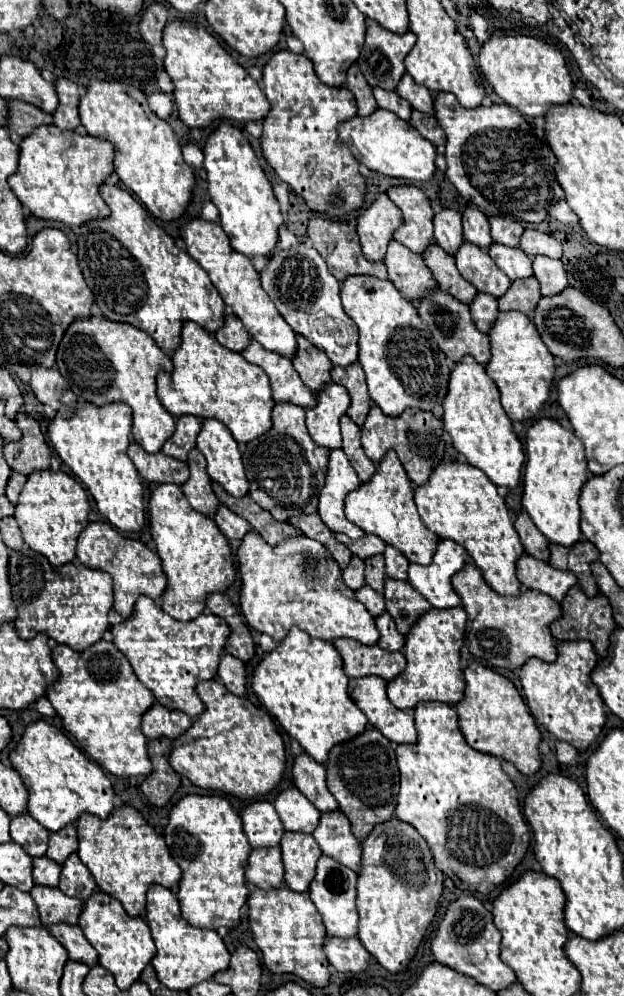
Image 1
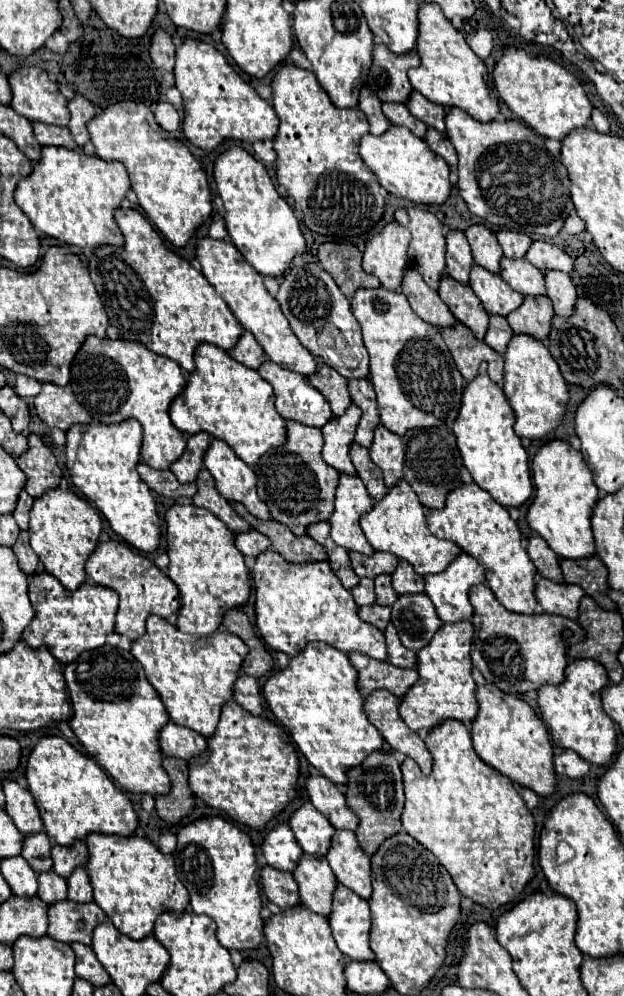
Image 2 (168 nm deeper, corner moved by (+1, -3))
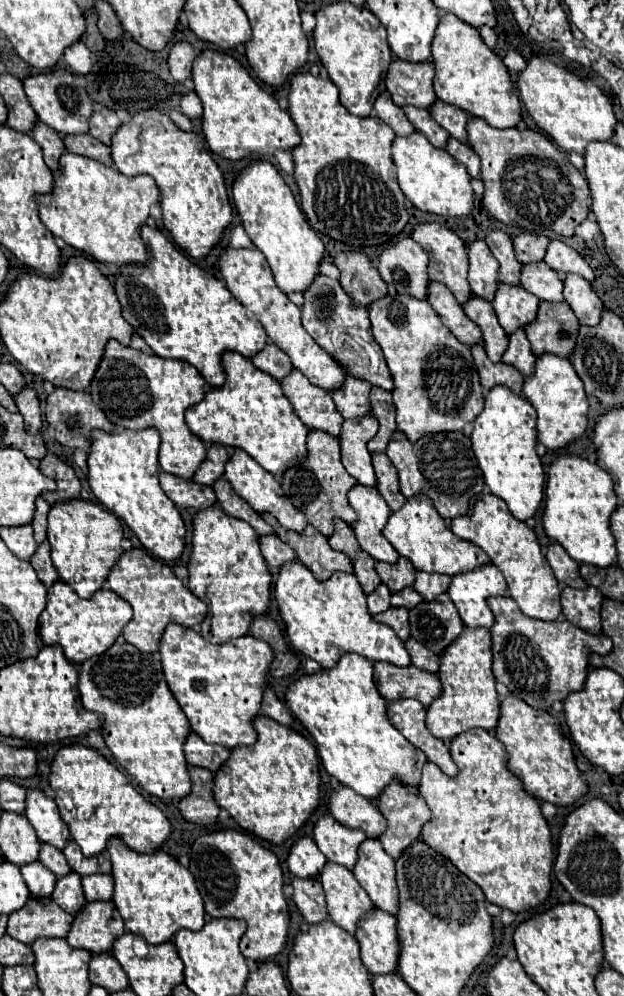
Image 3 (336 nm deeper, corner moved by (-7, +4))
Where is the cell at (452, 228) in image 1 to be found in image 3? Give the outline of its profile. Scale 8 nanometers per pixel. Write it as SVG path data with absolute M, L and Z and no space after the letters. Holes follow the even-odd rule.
M477 240L467 246L469 252L469 284L475 296L491 302L497 290L497 270L499 262L489 254L489 246L483 240Z

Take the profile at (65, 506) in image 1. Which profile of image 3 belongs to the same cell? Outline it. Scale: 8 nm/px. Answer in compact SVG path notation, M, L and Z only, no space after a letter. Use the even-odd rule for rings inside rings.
M77 498L77 502L55 504L51 508L47 540L51 544L51 558L59 578L81 598L91 598L97 590L103 588L107 574L125 552L121 546L123 528L119 518L103 506L83 498Z

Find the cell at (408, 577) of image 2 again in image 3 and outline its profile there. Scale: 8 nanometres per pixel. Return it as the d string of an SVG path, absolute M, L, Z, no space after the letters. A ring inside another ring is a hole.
M417 572L417 578L415 578L415 590L427 600L427 602L433 602L439 594L447 592L449 590L449 584L451 584L451 578L443 576L443 574L419 574Z

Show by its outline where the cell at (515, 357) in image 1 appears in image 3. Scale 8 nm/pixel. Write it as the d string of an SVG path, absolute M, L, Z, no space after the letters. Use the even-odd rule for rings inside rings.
M553 354L539 356L535 362L535 374L525 378L523 396L537 410L539 442L547 450L561 450L587 432L589 400L583 390L583 382L579 380L577 372L573 370L573 366L567 358L559 358Z

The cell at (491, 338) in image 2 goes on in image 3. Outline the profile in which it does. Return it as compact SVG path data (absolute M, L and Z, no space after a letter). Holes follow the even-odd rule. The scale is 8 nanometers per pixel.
M517 330L509 336L509 348L503 354L503 362L515 366L523 376L529 376L535 370L535 356L531 352L525 330Z

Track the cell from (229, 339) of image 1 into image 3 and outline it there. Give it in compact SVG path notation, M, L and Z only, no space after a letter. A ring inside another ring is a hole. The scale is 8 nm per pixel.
M269 342L265 350L261 350L259 354L255 354L255 356L251 358L251 362L253 362L259 370L271 374L271 376L277 378L277 380L283 380L283 378L289 376L291 370L293 370L293 364L291 364L289 356L287 356L281 348L277 348L273 342Z

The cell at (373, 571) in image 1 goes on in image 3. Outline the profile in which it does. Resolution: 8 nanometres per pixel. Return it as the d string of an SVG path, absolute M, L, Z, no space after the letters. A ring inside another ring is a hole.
M413 588L403 590L403 594L393 594L393 596L391 596L391 604L393 604L395 608L407 608L407 610L411 610L411 608L415 608L419 602L423 602L423 598L421 598Z

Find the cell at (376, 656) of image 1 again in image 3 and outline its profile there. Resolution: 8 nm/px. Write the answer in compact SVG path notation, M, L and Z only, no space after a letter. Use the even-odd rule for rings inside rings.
M375 662L375 684L385 700L415 698L429 706L441 694L441 682L437 674L427 674L415 666L399 668L389 662Z

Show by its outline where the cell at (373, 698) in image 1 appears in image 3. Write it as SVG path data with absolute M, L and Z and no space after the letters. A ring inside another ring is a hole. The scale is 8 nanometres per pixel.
M395 700L389 702L389 720L397 726L397 730L417 746L427 760L435 762L447 776L457 776L457 764L451 760L449 748L443 740L435 738L425 724L427 708L417 700Z

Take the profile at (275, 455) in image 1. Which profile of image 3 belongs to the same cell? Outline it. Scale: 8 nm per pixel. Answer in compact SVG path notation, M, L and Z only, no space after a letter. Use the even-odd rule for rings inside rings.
M313 430L309 432L309 438L307 438L307 450L309 450L307 462L303 462L299 470L289 470L287 474L283 474L281 488L287 494L287 498L291 498L293 506L303 510L303 514L307 514L309 524L313 524L321 534L331 536L335 518L343 518L349 526L353 526L357 520L355 510L347 502L347 492L357 482L353 476L349 476L349 472L341 464L337 438L329 438L329 434Z

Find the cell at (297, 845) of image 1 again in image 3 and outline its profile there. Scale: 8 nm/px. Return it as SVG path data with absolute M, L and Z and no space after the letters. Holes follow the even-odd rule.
M327 862L319 880L327 896L329 918L345 932L355 934L359 920L375 910L375 904L359 886L353 872L349 872L345 866L335 866Z

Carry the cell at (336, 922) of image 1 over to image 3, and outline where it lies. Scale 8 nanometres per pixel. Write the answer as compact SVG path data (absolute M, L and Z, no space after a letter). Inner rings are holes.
M375 910L371 918L359 922L359 934L355 938L361 944L361 960L371 974L395 974L399 964L399 934L397 920L381 910Z

